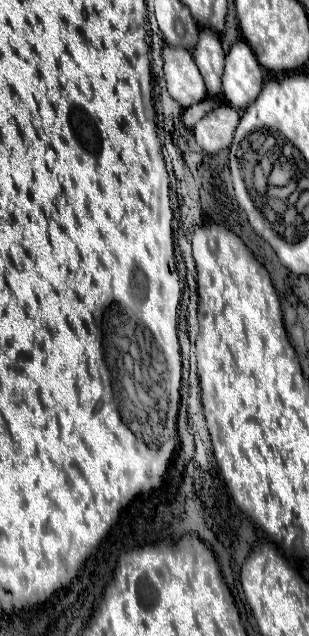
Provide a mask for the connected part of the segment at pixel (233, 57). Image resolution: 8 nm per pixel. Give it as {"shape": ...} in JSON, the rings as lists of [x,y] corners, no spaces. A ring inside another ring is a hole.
{"shape":[[[244,40],[236,42],[226,54],[226,68],[222,74],[222,92],[226,102],[236,110],[244,110],[260,94],[264,84],[262,68]]]}

